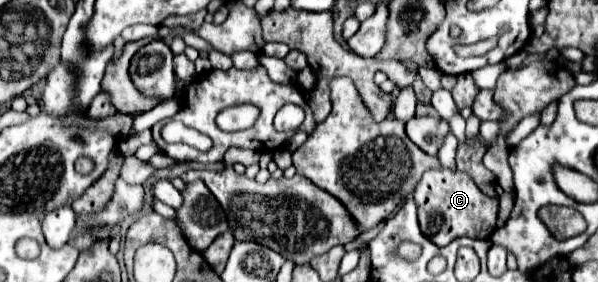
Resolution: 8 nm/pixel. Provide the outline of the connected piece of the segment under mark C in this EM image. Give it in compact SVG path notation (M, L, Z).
M431 168L415 186L413 196L419 208L421 232L439 248L461 236L489 238L497 228L499 200L483 194L467 172L451 168Z

